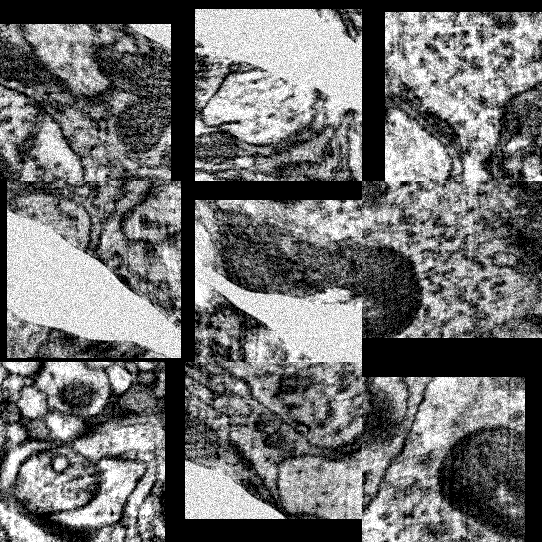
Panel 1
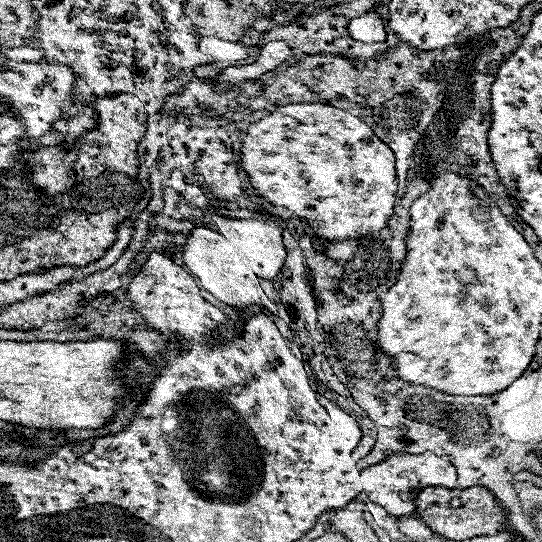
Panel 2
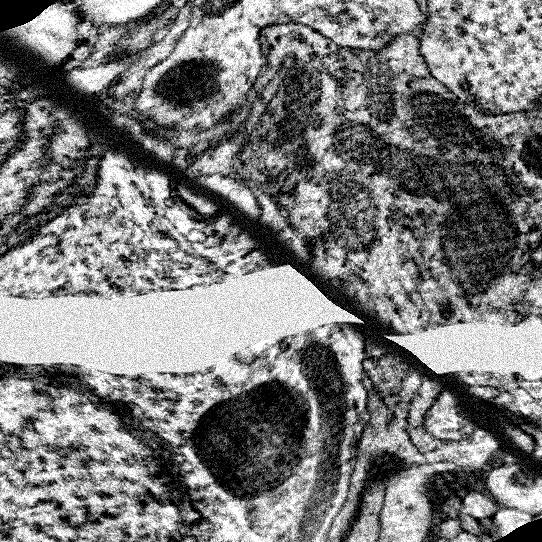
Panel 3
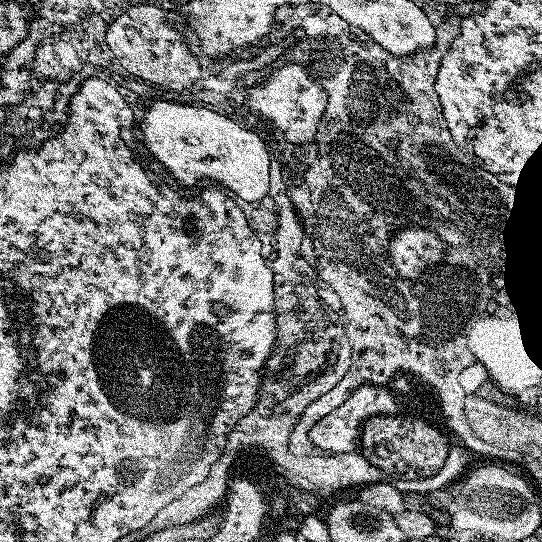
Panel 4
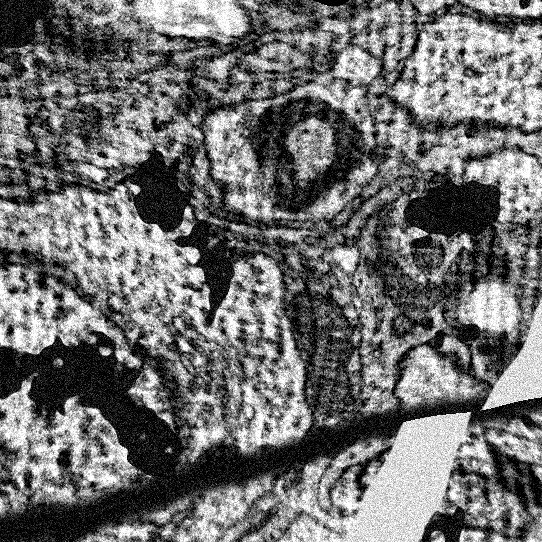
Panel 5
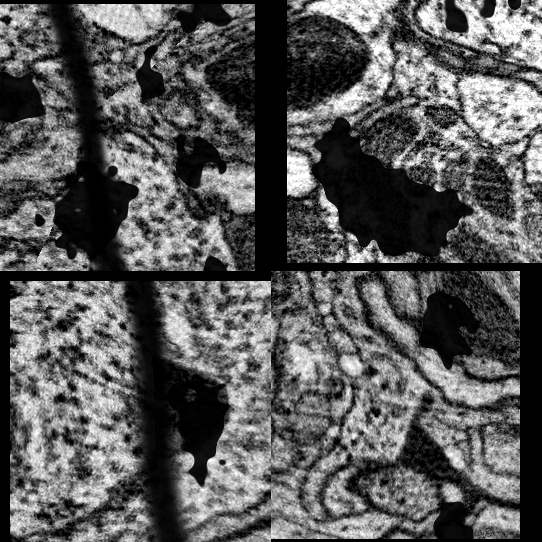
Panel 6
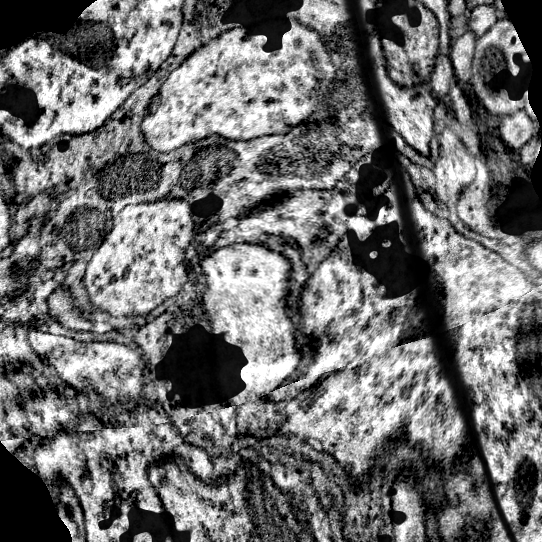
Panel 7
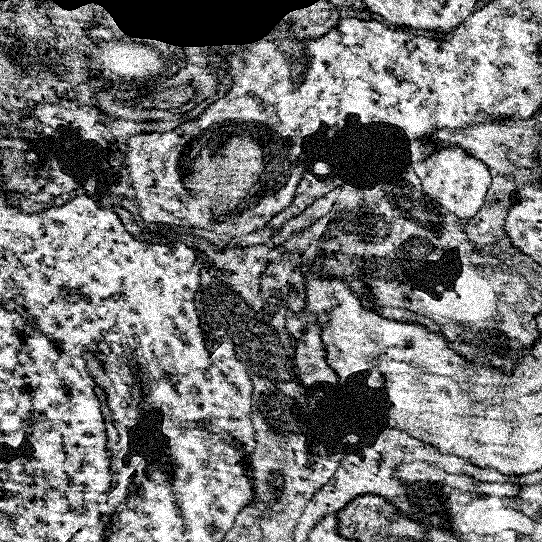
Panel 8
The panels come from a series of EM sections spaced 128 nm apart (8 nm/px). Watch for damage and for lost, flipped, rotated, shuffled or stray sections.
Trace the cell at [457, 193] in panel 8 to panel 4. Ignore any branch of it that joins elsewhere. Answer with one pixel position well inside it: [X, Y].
[239, 16]

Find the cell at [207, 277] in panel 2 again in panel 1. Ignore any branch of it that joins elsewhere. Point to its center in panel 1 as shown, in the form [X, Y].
[397, 174]

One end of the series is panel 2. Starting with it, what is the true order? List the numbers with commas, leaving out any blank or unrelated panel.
2, 7, 1, 4, 3, 6, 5, 8

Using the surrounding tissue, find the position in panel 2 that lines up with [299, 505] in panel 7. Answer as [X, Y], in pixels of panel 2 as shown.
[80, 243]

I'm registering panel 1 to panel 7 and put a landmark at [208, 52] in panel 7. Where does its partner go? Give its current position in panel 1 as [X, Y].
[26, 50]

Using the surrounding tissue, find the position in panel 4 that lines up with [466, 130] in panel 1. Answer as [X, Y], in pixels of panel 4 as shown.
[110, 160]

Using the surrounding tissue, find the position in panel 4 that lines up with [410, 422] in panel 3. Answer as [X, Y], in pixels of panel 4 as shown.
[291, 425]

